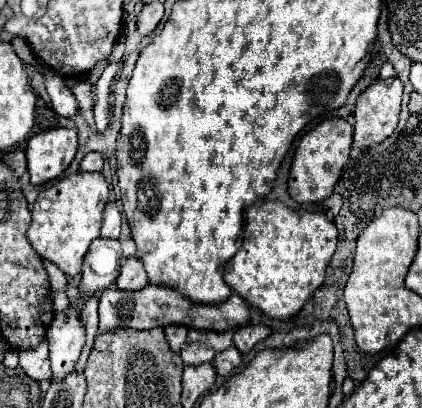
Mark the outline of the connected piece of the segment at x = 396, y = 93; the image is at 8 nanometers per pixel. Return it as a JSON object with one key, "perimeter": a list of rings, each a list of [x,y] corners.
{"perimeter":[[[397,76],[389,80],[375,80],[359,94],[353,112],[353,146],[369,148],[393,134],[399,120],[401,94],[403,84]]]}

